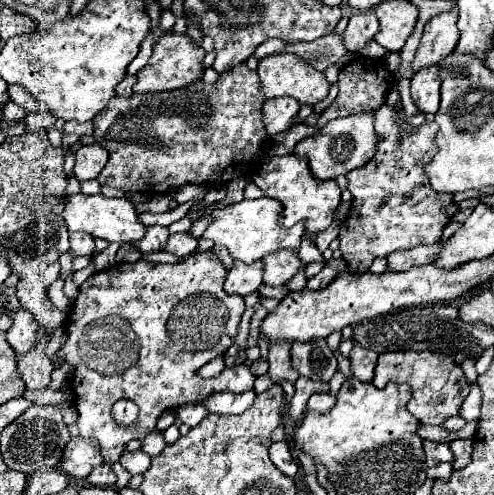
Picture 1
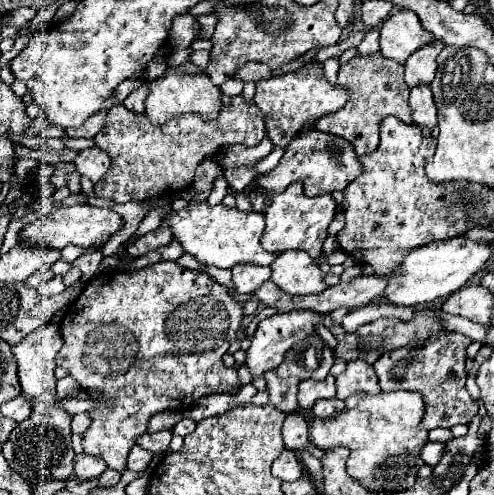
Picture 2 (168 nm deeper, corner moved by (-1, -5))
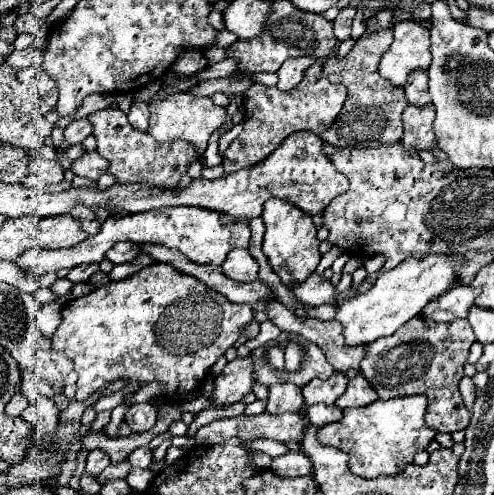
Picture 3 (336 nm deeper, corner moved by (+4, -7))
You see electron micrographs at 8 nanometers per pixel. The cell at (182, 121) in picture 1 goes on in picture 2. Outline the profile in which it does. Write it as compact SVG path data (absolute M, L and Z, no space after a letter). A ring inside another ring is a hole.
M242 94L232 96L214 120L202 118L200 114L176 114L162 126L152 126L146 114L138 114L122 104L116 104L106 114L104 130L100 130L94 138L96 146L112 158L110 170L94 184L94 192L96 196L114 202L146 200L170 192L176 194L190 186L194 170L204 158L210 158L234 144L256 146L262 142L264 134L266 128L262 110L256 110L256 104L252 100L244 100Z

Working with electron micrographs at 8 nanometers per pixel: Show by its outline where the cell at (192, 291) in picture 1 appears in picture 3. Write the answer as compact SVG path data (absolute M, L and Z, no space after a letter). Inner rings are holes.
M153 262L121 282L109 282L81 298L71 300L63 308L61 316L63 320L51 340L53 348L63 350L75 364L75 372L79 374L75 394L77 400L89 398L89 392L99 390L111 380L139 380L141 384L157 380L165 384L165 396L179 402L185 392L201 386L203 378L209 374L209 368L239 340L241 330L253 320L255 312L249 304L229 302L225 296L219 296L219 292L207 288L193 276L175 270L171 264Z

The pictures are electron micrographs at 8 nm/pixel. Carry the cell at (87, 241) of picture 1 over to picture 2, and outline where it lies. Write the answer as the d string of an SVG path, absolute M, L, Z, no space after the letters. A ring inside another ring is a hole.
M94 250L94 252L84 252L80 258L74 260L74 266L80 268L84 282L90 282L92 278L98 276L98 264L102 258L104 256L98 250Z

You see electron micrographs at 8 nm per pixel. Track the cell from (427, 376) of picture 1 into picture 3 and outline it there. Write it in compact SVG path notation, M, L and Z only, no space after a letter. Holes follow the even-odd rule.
M421 316L409 320L393 336L379 338L367 344L367 354L361 360L361 374L373 386L379 400L397 396L427 394L427 426L453 434L465 430L469 424L469 410L463 404L459 382L463 378L463 366L469 356L469 348L475 342L475 334L467 320L455 320L449 324L435 324Z

